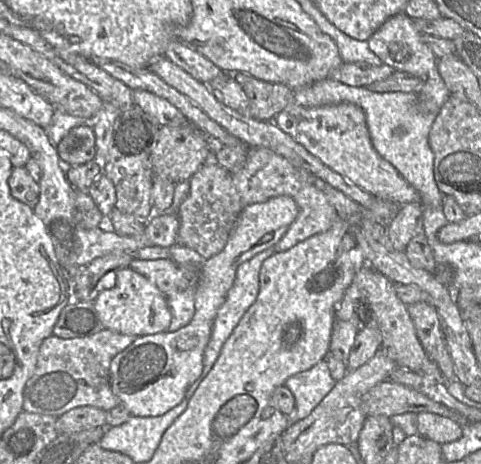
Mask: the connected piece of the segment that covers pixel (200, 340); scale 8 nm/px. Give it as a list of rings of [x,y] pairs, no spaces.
[[[282,195],[261,203],[244,206],[239,213],[224,248],[206,259],[199,272],[194,291],[195,312],[191,321],[174,332],[161,332],[137,337],[127,348],[113,357],[109,368],[109,381],[113,393],[118,397],[120,405],[125,407],[131,416],[156,417],[165,414],[178,405],[185,392],[201,375],[203,370],[204,351],[209,342],[214,318],[226,299],[236,275],[237,267],[257,253],[274,247],[284,235],[298,215],[299,209],[293,198]]]

